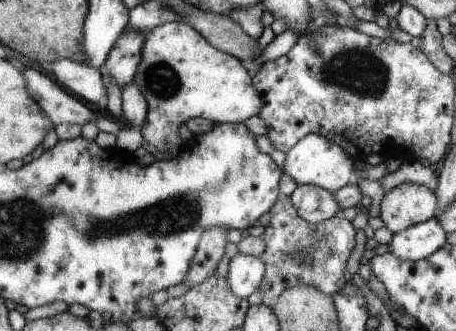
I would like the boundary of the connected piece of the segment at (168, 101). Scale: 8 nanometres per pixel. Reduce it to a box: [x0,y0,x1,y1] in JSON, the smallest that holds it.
[133,20,265,160]

